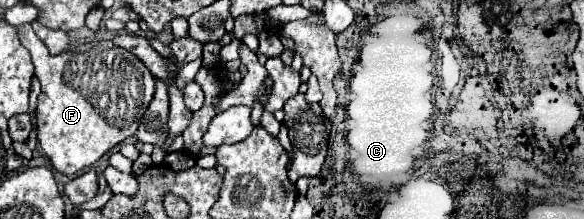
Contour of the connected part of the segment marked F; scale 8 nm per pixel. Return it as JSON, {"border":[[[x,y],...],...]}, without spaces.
{"border":[[[30,24],[18,26],[18,36],[30,50],[36,78],[42,84],[38,96],[38,142],[58,172],[76,176],[110,148],[136,134],[140,116],[144,116],[154,96],[156,78],[132,52],[104,40],[52,56],[44,42],[34,38]]]}

